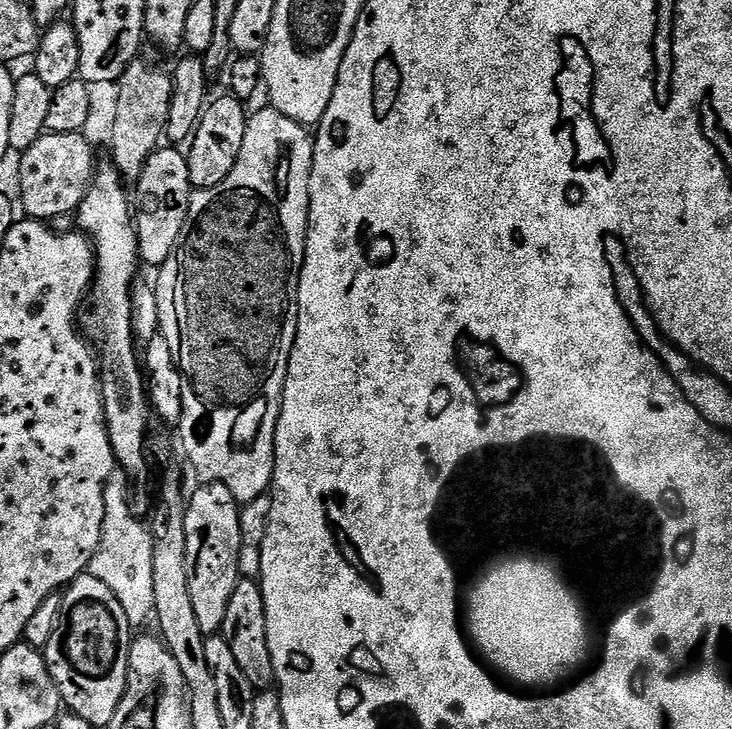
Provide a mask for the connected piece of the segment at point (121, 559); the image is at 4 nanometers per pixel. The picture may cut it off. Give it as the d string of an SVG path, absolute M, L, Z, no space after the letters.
M117 470L110 474L104 483L104 517L102 518L102 534L98 542L98 550L94 558L90 558L87 575L98 578L110 590L114 590L114 598L122 605L126 613L126 622L133 629L140 630L144 623L151 621L156 614L154 606L154 546L156 541L152 529L132 513L132 504L128 501L127 472Z

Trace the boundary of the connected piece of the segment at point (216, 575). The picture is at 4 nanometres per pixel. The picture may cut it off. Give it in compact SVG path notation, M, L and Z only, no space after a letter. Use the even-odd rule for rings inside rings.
M224 484L199 485L196 493L186 500L186 566L190 578L190 602L198 618L198 626L205 634L216 634L224 627L226 606L230 594L240 583L241 505Z

